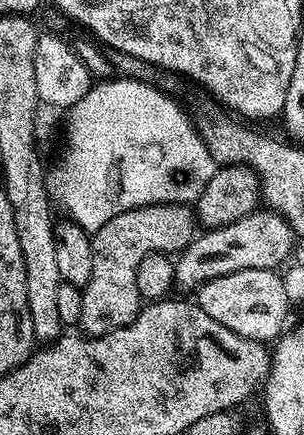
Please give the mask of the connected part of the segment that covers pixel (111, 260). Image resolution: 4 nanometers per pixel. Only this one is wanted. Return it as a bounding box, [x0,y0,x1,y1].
[78,203,195,337]

